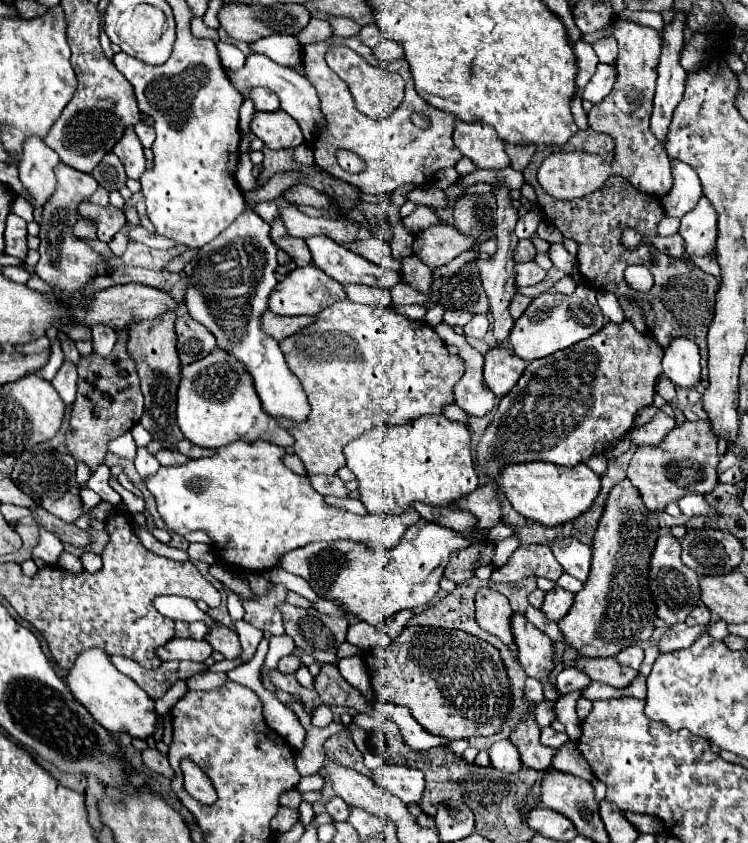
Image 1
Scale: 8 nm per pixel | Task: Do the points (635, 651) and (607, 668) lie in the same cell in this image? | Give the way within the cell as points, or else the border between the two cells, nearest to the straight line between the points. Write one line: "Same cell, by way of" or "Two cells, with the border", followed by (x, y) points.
Two cells, with the border (614, 657), (617, 660), (617, 663), (620, 663), (625, 667), (635, 669), (635, 671), (639, 672)

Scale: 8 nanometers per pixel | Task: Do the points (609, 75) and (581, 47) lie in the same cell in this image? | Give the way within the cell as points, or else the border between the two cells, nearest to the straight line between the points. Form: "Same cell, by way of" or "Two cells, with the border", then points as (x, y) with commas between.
Two cells, with the border (579, 91), (583, 90), (587, 86), (587, 83), (589, 83), (589, 81), (591, 81), (591, 79), (596, 75), (598, 68), (601, 66)

